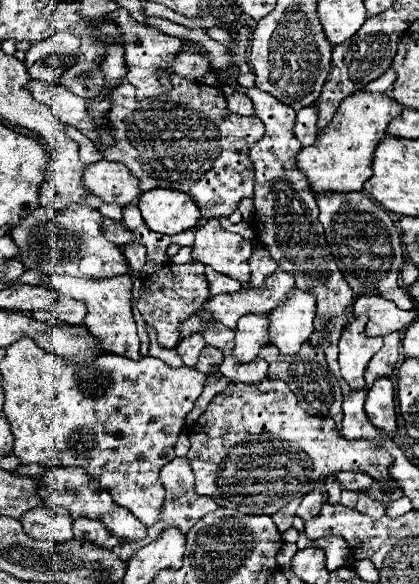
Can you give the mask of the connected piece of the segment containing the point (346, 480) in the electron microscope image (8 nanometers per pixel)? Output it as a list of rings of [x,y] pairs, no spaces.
[[[341,472],[335,476],[341,482],[341,488],[357,490],[357,492],[366,490],[373,482],[373,479],[367,474],[345,474],[345,472]]]

